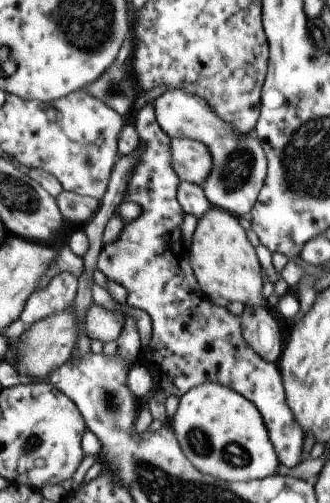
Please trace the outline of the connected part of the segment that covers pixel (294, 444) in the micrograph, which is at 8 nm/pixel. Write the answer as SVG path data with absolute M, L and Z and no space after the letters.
M152 102L142 106L132 122L138 136L138 143L129 154L133 156L135 162L127 177L122 201L134 202L139 208L139 214L134 220L123 225L116 241L102 244L95 265L106 279L124 287L128 306L144 310L151 319L149 341L146 345L139 346L138 355L135 357L135 363L143 365L152 380L150 391L145 396L136 397L138 413L148 407L150 399L160 391L166 398L169 395L180 397L191 387L204 382L220 384L254 404L261 415L277 460L287 468L294 467L300 463L304 435L287 406L277 364L262 359L243 341L241 319L237 315L232 315L225 307L212 304L195 280L195 275L189 266L187 248L180 236L180 223L185 213L175 198L180 181L170 165L170 138L158 127Z

